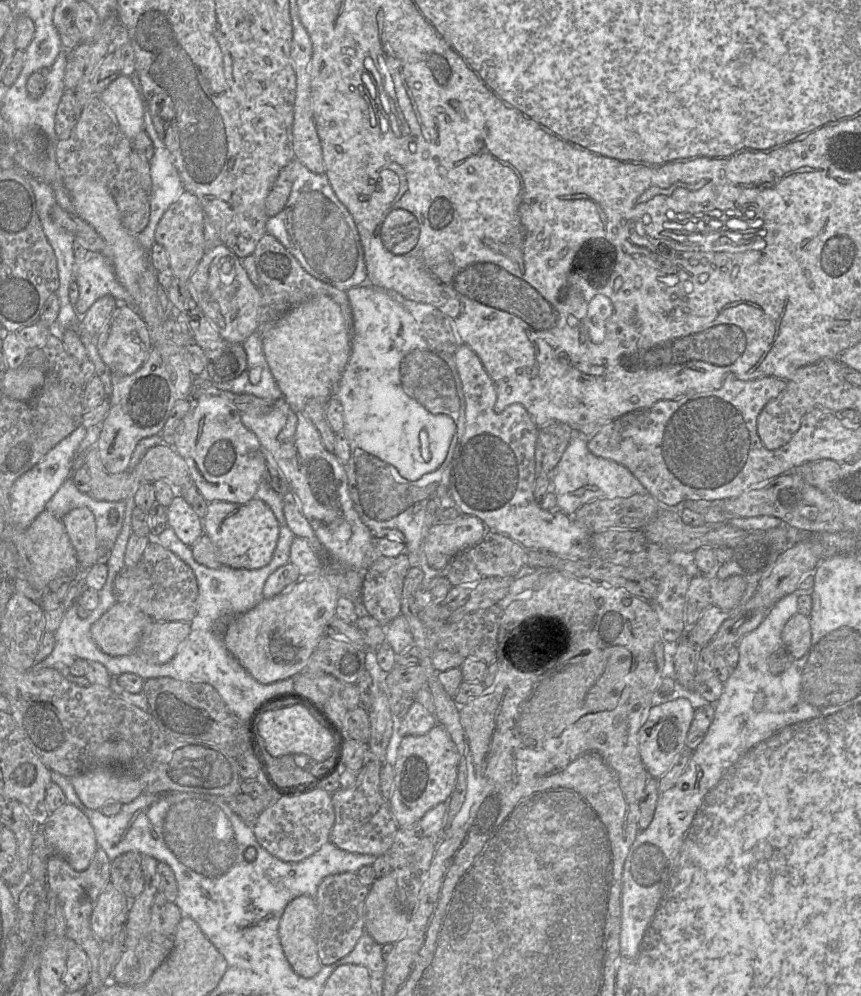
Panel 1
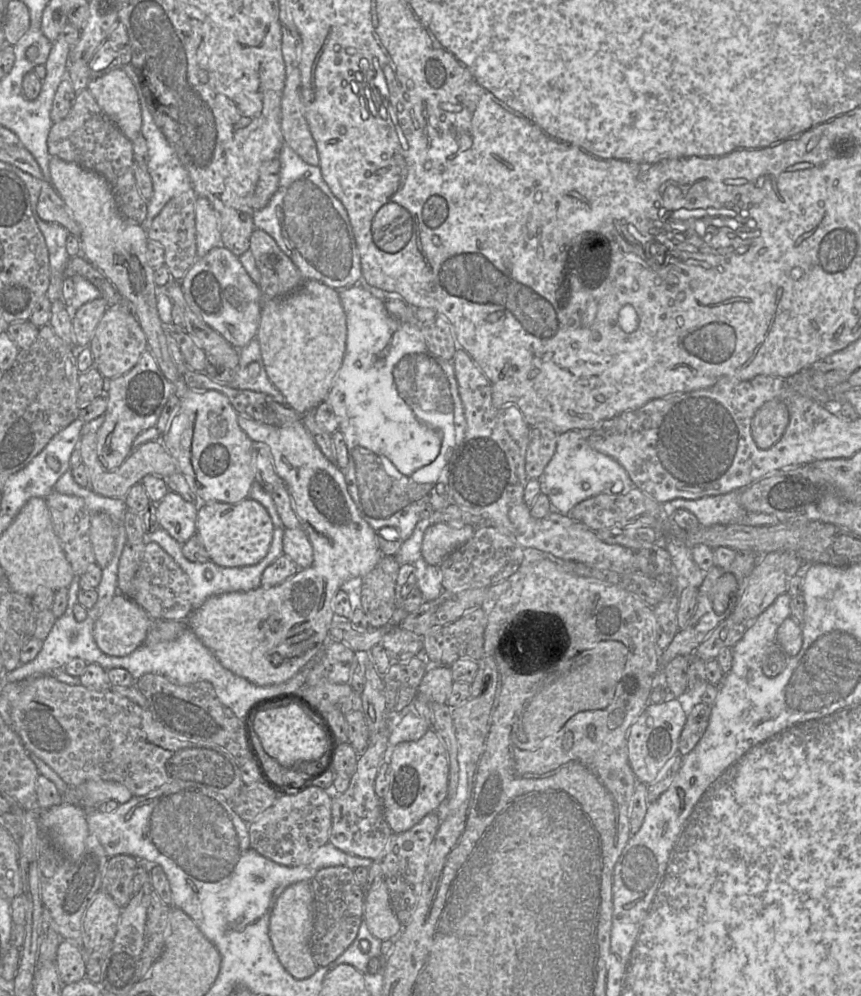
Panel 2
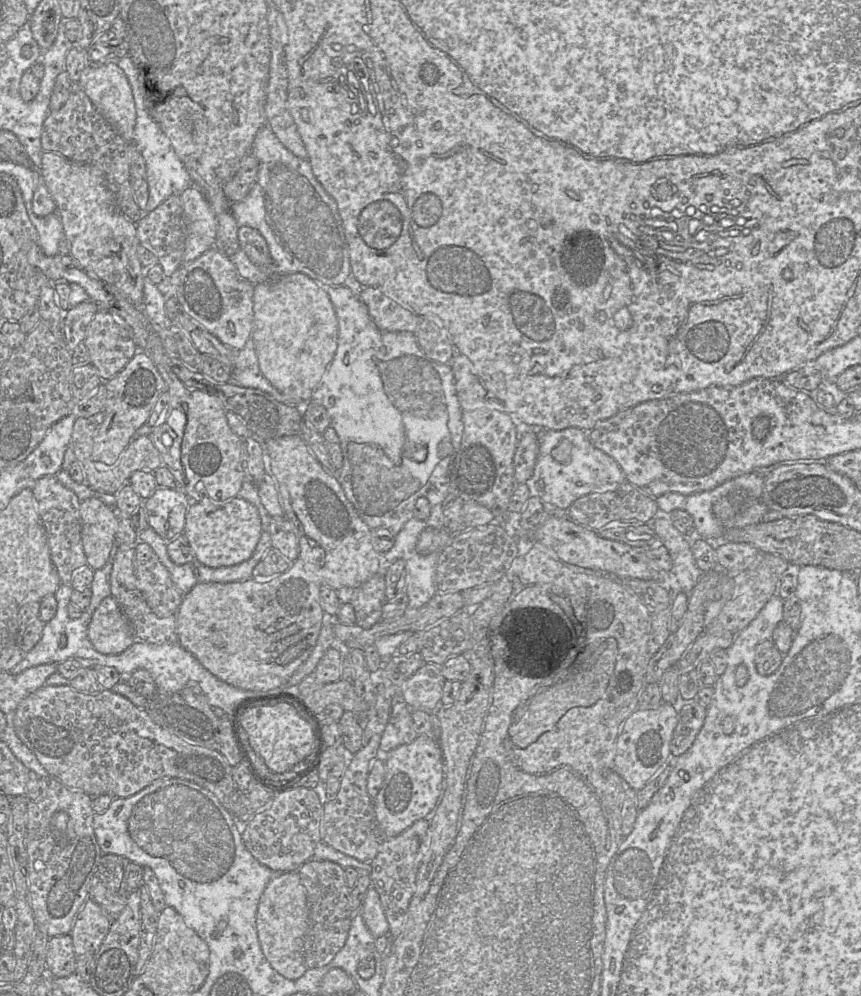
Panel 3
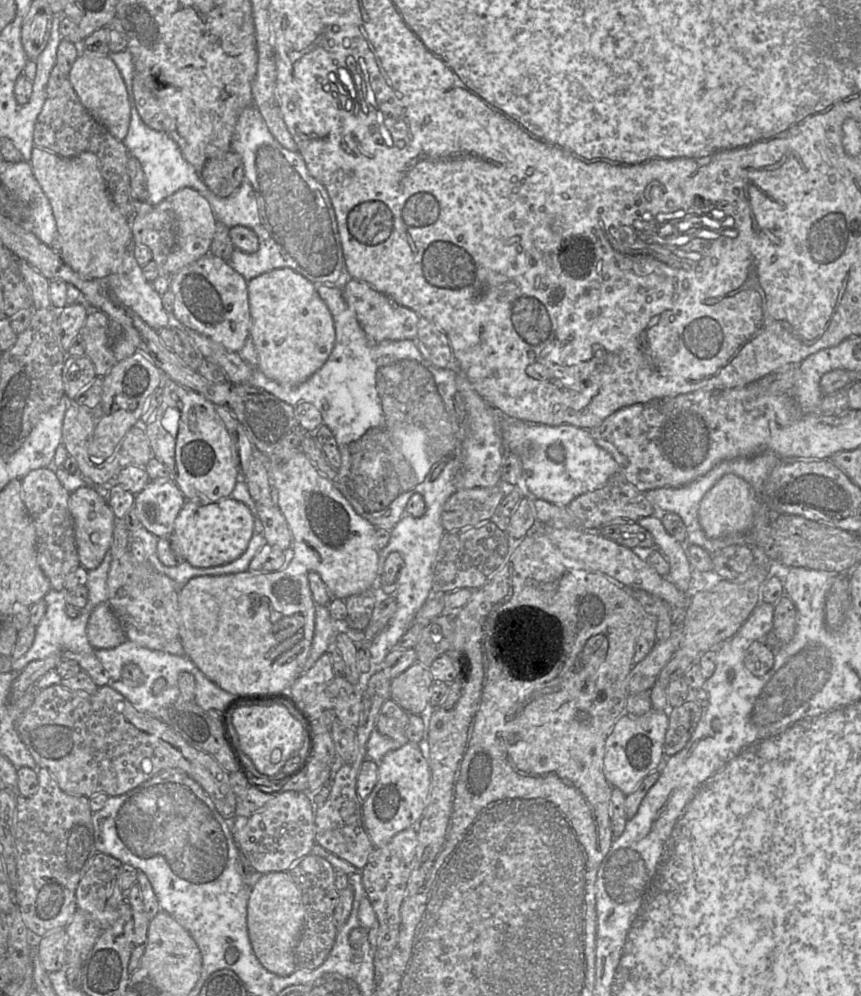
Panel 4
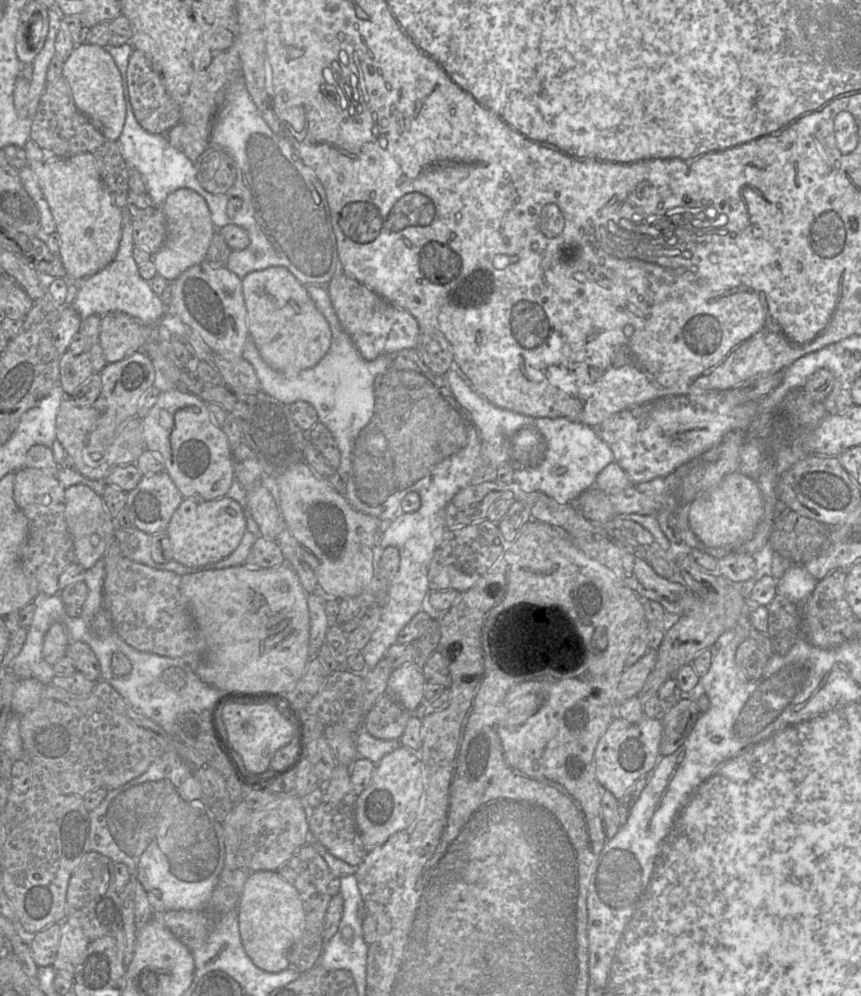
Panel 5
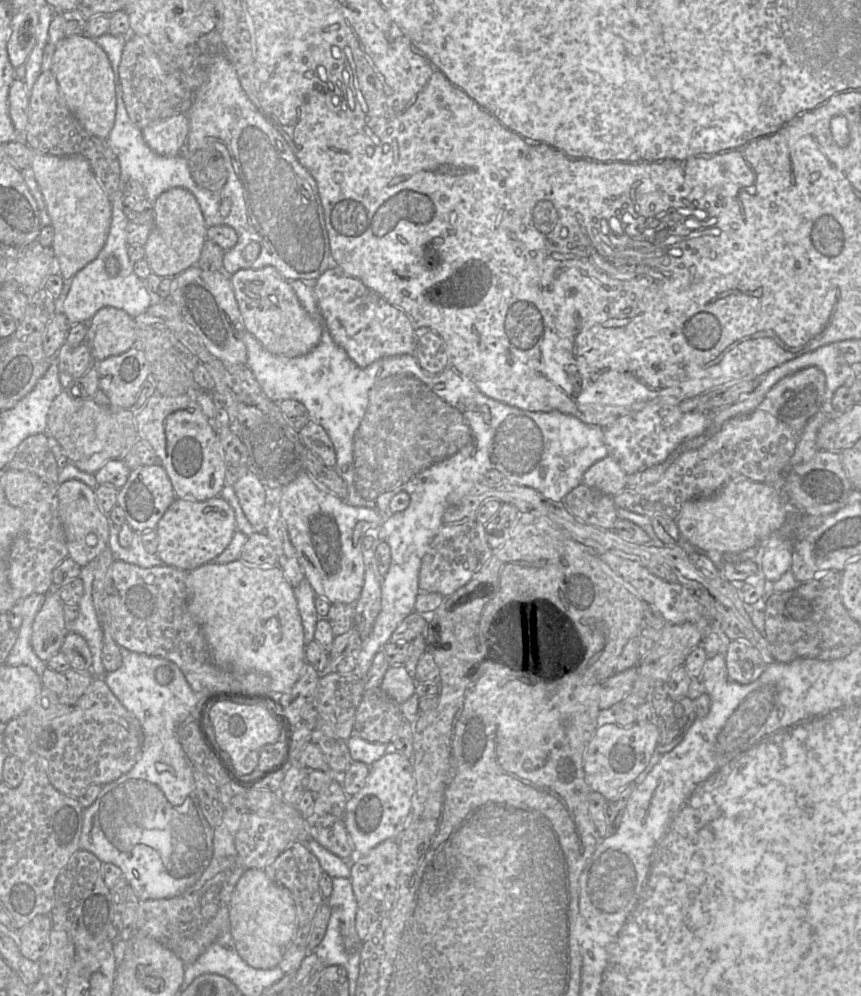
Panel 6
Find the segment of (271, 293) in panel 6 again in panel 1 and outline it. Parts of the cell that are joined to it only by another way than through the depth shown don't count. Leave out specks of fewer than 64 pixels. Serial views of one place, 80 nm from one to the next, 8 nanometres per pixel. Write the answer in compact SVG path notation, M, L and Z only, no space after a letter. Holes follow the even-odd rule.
M328 296L308 300L283 315L262 338L269 369L289 406L302 412L309 401L327 402L334 394L351 353L351 325Z

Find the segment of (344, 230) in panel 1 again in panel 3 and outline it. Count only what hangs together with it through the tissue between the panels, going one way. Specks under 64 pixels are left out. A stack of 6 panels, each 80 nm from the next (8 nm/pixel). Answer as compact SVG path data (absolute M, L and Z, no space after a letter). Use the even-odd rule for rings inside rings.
M268 126L255 136L251 154L259 163L256 183L243 200L230 205L238 225L249 226L262 234L278 274L299 272L322 286L356 286L351 280L349 249L337 204L316 179L308 159L299 158L286 149Z

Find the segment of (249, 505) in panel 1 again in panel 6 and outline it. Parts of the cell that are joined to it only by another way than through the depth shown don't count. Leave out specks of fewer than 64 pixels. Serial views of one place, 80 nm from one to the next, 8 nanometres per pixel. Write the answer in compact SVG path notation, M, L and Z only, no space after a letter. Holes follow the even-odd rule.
M222 497L205 501L176 498L156 527L156 556L168 567L192 571L218 557L230 544L238 530L235 512Z

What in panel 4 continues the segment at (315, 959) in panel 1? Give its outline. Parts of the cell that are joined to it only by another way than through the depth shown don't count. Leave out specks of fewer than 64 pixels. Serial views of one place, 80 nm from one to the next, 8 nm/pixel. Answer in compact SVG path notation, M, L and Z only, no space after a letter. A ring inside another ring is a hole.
M288 872L262 874L252 886L247 906L247 929L252 949L268 971L288 976L297 970L294 949L305 923L302 894Z

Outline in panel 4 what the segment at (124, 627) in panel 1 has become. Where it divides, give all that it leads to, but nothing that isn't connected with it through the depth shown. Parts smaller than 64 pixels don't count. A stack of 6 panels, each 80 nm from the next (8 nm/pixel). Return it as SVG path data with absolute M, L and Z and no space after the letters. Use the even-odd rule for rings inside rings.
M107 602L99 604L91 613L87 637L94 649L112 649L127 640L117 616Z

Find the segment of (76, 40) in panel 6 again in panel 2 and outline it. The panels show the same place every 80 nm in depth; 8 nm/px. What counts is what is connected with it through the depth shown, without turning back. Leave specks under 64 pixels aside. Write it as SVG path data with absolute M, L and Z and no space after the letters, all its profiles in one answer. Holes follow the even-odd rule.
M117 67L101 76L94 76L87 89L94 96L102 111L131 142L141 134L142 116L137 90L123 69Z

